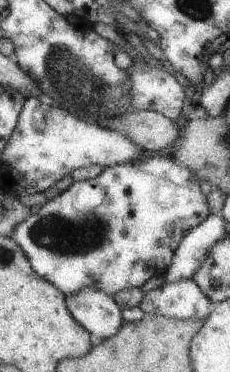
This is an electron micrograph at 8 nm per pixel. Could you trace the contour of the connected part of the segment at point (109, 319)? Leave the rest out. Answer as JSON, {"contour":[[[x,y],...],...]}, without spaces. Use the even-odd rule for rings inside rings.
{"contour":[[[93,286],[64,296],[64,301],[73,320],[97,338],[113,336],[124,322],[112,296]]]}

